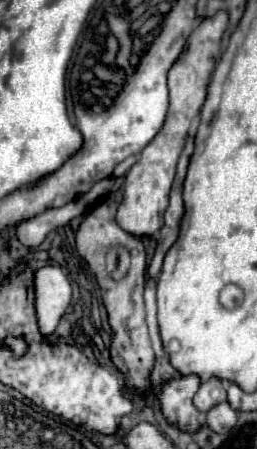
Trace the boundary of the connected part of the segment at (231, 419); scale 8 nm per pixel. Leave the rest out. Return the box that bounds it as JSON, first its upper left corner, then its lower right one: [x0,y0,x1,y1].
[207,403,237,433]

